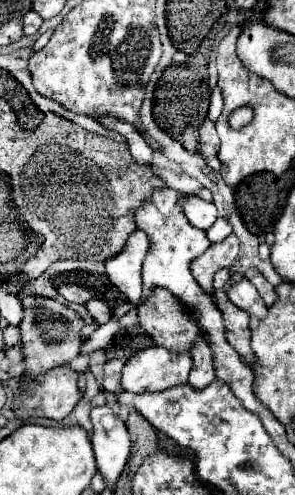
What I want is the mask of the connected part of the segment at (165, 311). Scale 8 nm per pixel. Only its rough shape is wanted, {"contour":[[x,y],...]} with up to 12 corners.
{"contour":[[166,288],[138,306],[154,344],[188,352],[200,326]]}

